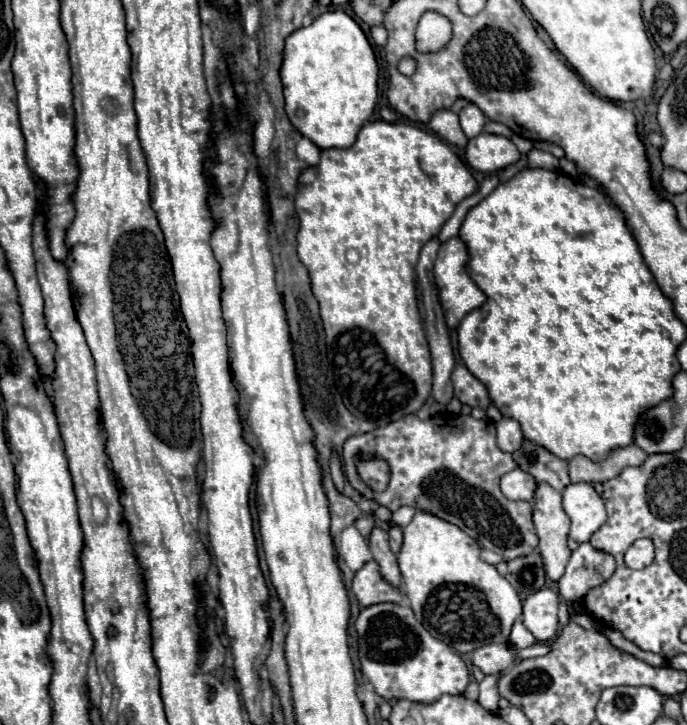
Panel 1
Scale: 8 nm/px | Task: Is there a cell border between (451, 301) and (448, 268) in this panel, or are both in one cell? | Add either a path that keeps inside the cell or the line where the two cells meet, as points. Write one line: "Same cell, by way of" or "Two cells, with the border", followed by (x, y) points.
Same cell, by way of (454, 285)

